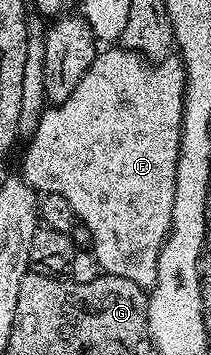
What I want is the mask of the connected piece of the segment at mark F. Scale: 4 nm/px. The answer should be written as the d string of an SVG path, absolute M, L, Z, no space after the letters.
M108 45L97 50L90 69L78 81L78 89L70 93L66 101L49 106L40 114L40 120L27 140L28 148L24 151L24 160L18 168L19 174L37 193L61 195L70 201L70 209L79 222L84 223L93 233L92 251L103 274L114 277L126 277L126 281L134 281L141 289L151 289L158 277L158 257L172 229L172 214L174 213L174 197L176 196L176 174L180 160L180 138L184 132L184 64L179 58L169 57L159 61L149 61L143 55L128 50L123 45Z

